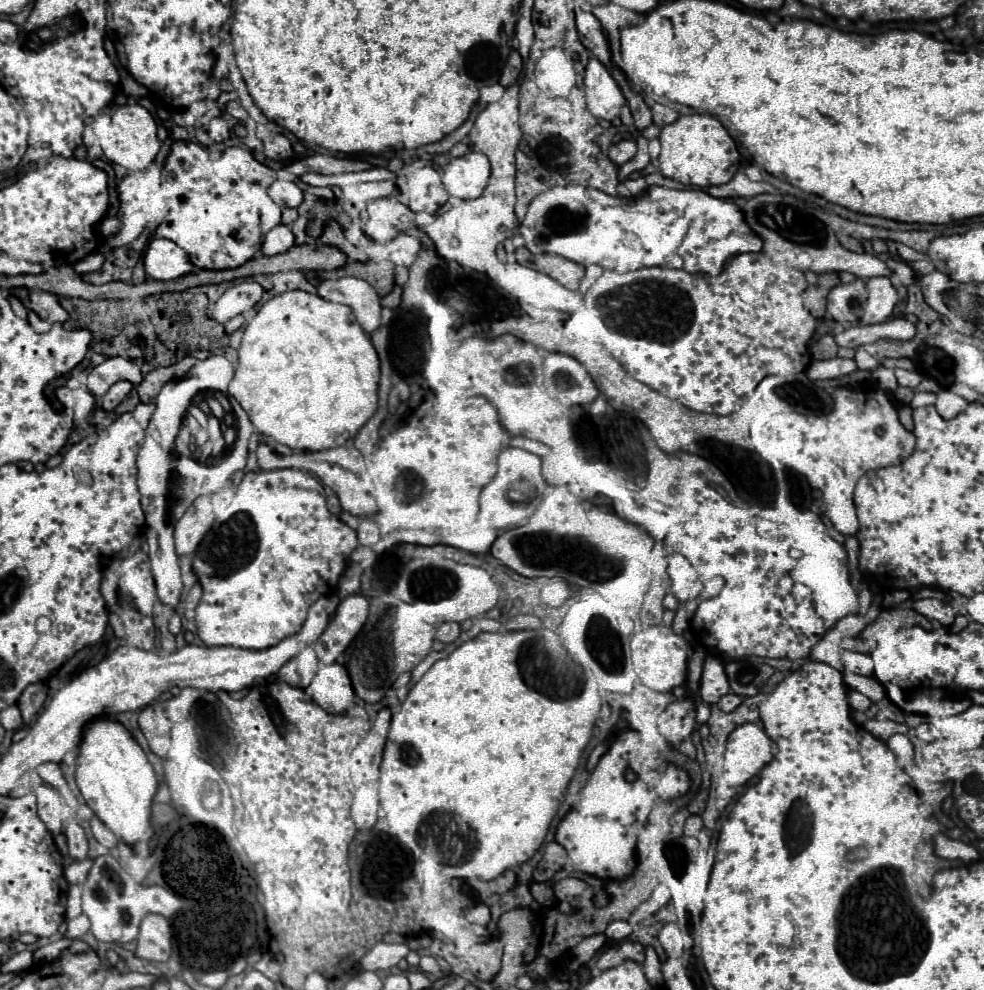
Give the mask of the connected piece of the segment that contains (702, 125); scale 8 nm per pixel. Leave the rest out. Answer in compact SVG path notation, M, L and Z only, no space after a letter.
M708 114L680 116L676 122L662 128L660 144L662 144L662 152L658 156L660 172L666 178L678 180L682 184L694 184L702 188L726 184L732 180L740 166L740 154L736 150L732 136L726 132L720 120Z

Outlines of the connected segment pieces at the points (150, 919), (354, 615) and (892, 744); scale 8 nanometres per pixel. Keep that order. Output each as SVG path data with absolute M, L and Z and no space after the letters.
M150 914L140 924L136 956L150 962L166 962L172 954L170 922L158 914Z
M360 594L348 596L340 602L336 616L330 620L326 632L312 646L322 664L334 664L334 660L346 650L350 640L362 630L368 618L368 600Z
M894 734L888 738L888 748L896 754L898 762L904 766L904 764L910 764L914 760L914 746L910 742L908 736L900 736L900 734Z

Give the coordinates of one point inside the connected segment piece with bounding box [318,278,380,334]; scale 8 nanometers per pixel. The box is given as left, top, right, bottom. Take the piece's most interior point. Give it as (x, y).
(358, 294)

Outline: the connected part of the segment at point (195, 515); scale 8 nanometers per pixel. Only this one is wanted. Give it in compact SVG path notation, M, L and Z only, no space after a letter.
M200 496L194 500L194 504L184 512L184 516L178 520L174 530L176 540L176 552L180 556L188 556L194 552L194 548L200 544L202 536L210 530L210 524L214 522L214 512L208 496Z

